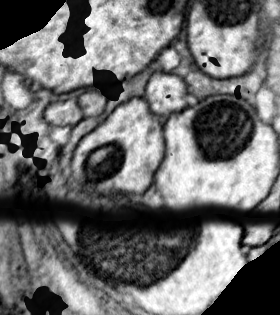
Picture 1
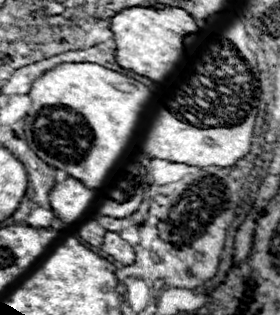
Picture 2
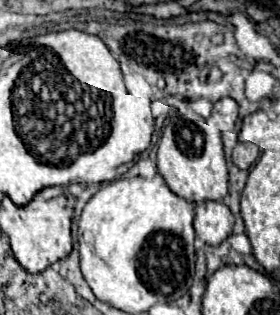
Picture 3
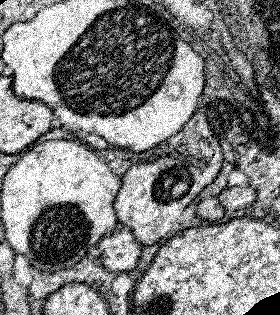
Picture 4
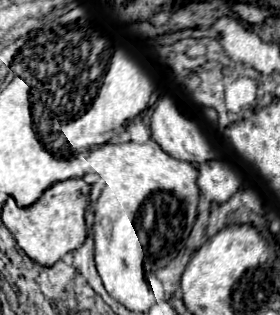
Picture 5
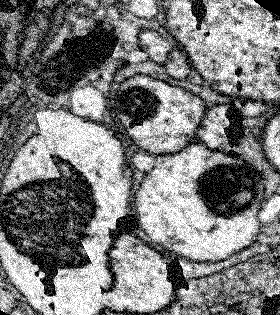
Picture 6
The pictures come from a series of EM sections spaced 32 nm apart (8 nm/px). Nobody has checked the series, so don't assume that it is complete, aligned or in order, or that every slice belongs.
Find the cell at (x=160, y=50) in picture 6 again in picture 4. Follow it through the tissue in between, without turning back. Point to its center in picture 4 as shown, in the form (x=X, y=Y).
(x=236, y=199)

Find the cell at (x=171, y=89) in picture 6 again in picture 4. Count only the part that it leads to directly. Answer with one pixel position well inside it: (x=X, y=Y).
(x=153, y=200)

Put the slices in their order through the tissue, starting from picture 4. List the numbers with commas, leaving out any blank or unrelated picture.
4, 1, 2, 3, 5, 6

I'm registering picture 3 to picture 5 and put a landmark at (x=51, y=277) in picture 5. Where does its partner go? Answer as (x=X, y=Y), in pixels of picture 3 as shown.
(x=39, y=284)

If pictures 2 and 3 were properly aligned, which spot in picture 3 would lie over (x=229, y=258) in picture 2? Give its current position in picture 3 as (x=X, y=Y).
(x=186, y=14)

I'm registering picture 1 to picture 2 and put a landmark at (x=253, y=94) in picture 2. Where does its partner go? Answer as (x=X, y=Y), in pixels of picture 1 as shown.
(x=92, y=264)

